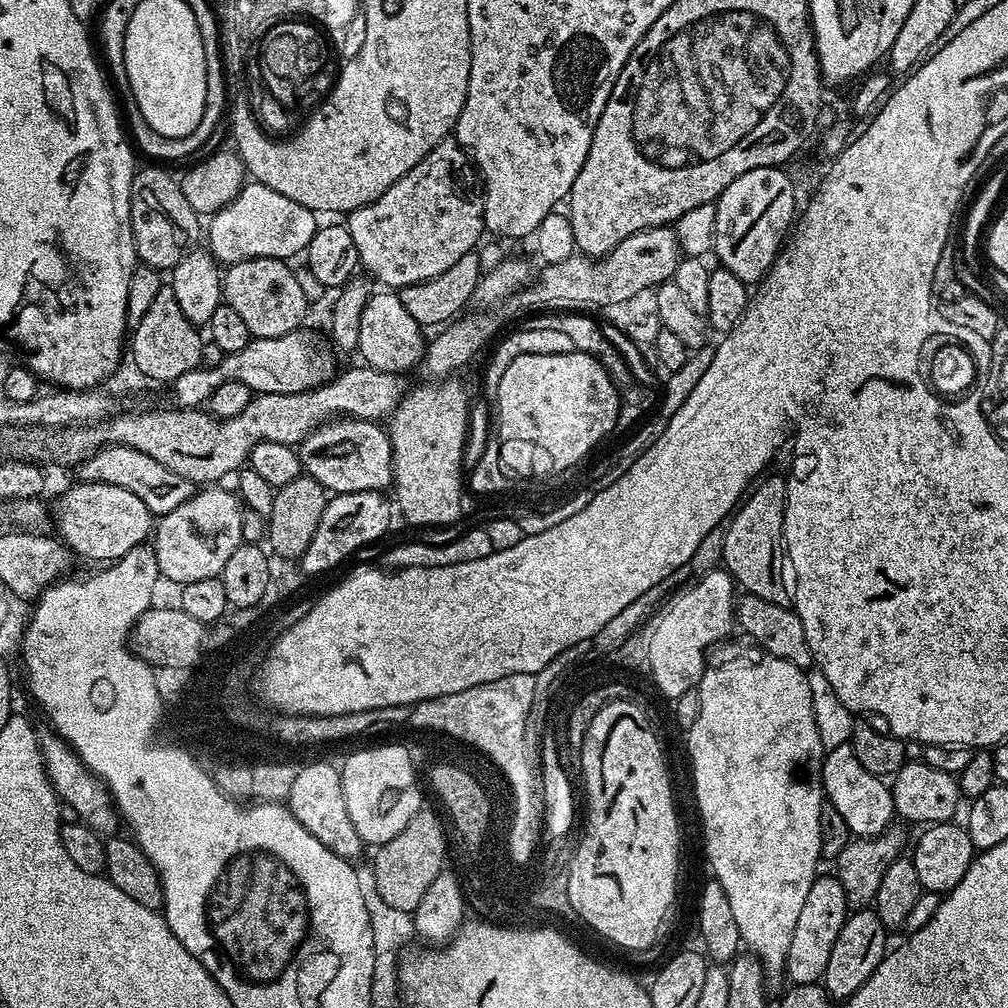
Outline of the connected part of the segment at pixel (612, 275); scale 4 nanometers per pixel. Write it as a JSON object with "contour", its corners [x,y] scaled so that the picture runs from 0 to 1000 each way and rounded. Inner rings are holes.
{"contour":[[[666,225],[642,226],[625,232],[625,236],[613,240],[613,244],[609,244],[609,248],[598,256],[570,252],[553,262],[541,261],[537,265],[537,270],[535,267],[531,277],[512,291],[510,301],[516,306],[528,306],[531,302],[545,302],[544,306],[548,308],[587,308],[583,306],[594,308],[598,303],[620,299],[629,293],[640,292],[644,288],[654,286],[657,282],[664,281],[670,275],[671,265],[675,263],[676,257],[675,239],[672,238],[670,229]]]}

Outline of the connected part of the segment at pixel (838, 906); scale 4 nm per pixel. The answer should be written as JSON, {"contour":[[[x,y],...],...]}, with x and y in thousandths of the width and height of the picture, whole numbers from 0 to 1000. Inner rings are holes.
{"contour":[[[811,868],[810,874],[804,879],[804,887],[800,887],[796,904],[792,907],[788,931],[784,931],[784,942],[778,955],[778,964],[786,976],[809,976],[816,969],[819,954],[823,954],[823,942],[827,942],[827,931],[831,931],[831,923],[835,923],[842,908],[839,887],[828,868]]]}

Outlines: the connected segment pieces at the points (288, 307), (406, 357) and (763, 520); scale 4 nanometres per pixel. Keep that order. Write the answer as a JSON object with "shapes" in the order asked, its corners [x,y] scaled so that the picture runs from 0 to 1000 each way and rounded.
{"shapes":[[[[248,256],[227,263],[220,272],[219,293],[221,299],[232,305],[248,326],[251,335],[276,335],[299,324],[308,306],[308,299],[296,284],[293,269],[280,258],[272,256]]],[[[373,288],[365,295],[363,306],[359,308],[359,327],[355,331],[355,353],[365,360],[366,366],[374,365],[380,369],[391,369],[394,371],[404,370],[408,361],[416,362],[423,348],[423,333],[420,333],[419,323],[407,315],[403,304],[399,304],[396,293],[389,288]]],[[[777,471],[755,475],[739,491],[736,499],[727,507],[718,527],[717,563],[727,576],[743,591],[751,591],[760,597],[781,600],[784,595],[784,579],[778,576],[780,571],[780,549],[778,546],[778,490],[780,476]]]]}

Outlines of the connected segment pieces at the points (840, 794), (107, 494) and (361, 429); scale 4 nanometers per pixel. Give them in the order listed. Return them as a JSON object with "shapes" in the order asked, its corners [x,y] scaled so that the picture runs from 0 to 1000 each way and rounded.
{"shapes":[[[[844,737],[820,743],[813,775],[817,777],[820,797],[825,798],[831,808],[835,808],[846,830],[874,829],[882,824],[884,817],[881,816],[889,810],[884,781],[874,771],[863,768],[855,756],[851,756]]],[[[75,478],[72,481],[72,484],[67,484],[61,490],[56,508],[54,504],[54,520],[56,516],[55,527],[59,535],[76,553],[103,556],[99,558],[122,556],[128,548],[136,547],[146,532],[148,535],[152,531],[151,507],[147,505],[145,498],[141,498],[141,494],[137,494],[137,490],[129,490],[129,486],[121,486],[121,482],[108,480]]],[[[330,415],[310,428],[296,451],[301,467],[326,489],[381,488],[389,484],[389,443],[384,428],[376,420]]]]}

